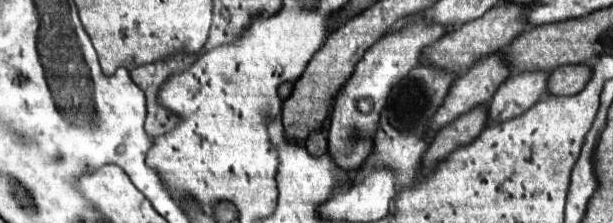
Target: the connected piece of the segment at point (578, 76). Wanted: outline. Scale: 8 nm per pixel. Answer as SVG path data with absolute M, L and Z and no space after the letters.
M562 65L550 73L548 91L552 95L574 95L586 87L592 77L588 65Z

